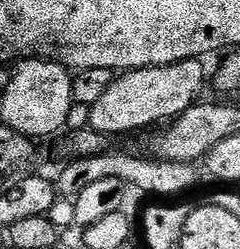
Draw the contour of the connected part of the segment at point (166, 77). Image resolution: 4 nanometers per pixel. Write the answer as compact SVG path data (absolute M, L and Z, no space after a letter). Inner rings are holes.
M187 59L165 67L147 67L117 74L110 89L106 89L106 93L90 107L89 128L103 135L115 137L128 135L131 131L143 132L165 121L177 119L201 98L200 90L204 87L202 64L200 59Z

